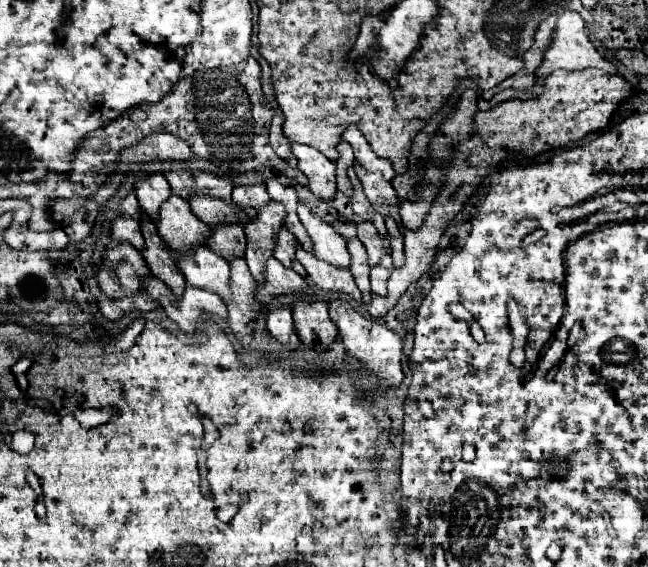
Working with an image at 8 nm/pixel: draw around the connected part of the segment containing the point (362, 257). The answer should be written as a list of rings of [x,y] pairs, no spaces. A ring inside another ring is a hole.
[[[350,240],[350,242],[348,242],[348,250],[350,250],[350,256],[352,256],[350,272],[352,272],[354,280],[356,280],[356,286],[358,286],[360,292],[362,292],[362,302],[364,302],[364,304],[370,304],[372,290],[370,290],[370,280],[368,280],[370,266],[368,266],[366,248],[362,246],[360,240]]]

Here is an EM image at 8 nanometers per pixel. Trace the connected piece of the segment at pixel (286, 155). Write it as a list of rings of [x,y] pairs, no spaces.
[[[274,102],[274,120],[272,120],[272,126],[270,126],[270,142],[272,142],[272,148],[274,148],[274,152],[282,158],[282,160],[286,160],[292,168],[296,168],[296,158],[294,158],[294,154],[292,154],[292,150],[290,150],[290,140],[282,134],[282,124],[284,124],[284,114],[282,114],[282,110],[278,108],[278,102]]]

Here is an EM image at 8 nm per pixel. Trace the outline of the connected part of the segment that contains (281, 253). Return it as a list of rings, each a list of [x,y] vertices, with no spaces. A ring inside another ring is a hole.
[[[282,228],[276,240],[276,248],[274,248],[274,258],[278,258],[286,268],[292,268],[292,260],[294,260],[294,250],[298,248],[298,240],[296,236],[288,230]]]

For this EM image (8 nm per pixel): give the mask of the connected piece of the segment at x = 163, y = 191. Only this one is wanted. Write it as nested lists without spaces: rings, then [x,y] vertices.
[[[162,174],[144,176],[136,184],[136,198],[138,198],[142,210],[146,210],[146,214],[150,214],[152,222],[156,222],[158,206],[162,206],[162,202],[166,202],[166,198],[170,198],[170,184]]]

